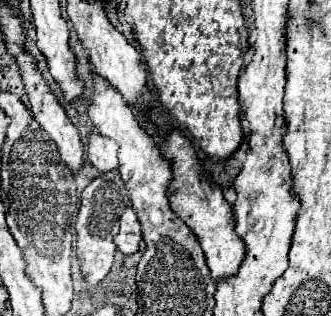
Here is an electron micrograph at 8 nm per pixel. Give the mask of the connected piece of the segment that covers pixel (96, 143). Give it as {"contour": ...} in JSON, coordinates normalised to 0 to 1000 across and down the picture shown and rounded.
{"contour":[[[272,421],[260,503],[302,547],[326,547],[356,528],[356,459],[338,440],[308,434],[302,421]]]}

